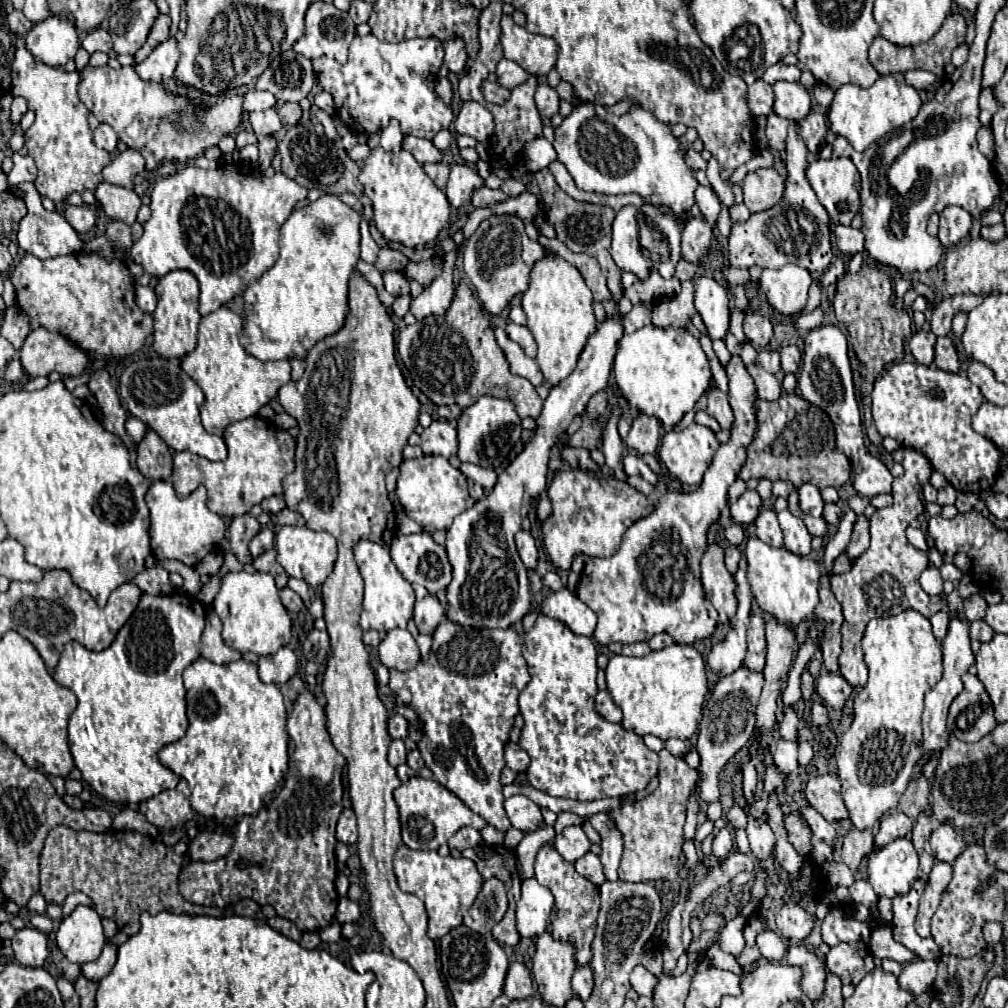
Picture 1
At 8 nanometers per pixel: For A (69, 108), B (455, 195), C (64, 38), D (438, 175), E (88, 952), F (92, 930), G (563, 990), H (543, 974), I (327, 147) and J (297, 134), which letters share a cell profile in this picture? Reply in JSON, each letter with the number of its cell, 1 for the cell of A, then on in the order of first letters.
{"A":1,"B":2,"C":3,"D":4,"E":5,"F":5,"G":6,"H":6,"I":7,"J":7}

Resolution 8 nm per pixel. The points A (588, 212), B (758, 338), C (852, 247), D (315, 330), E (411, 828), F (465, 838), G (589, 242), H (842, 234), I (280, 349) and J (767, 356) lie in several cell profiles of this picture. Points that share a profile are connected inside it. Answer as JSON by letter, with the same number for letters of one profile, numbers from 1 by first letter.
{"A":1,"B":2,"C":3,"D":4,"E":5,"F":6,"G":1,"H":3,"I":4,"J":7}

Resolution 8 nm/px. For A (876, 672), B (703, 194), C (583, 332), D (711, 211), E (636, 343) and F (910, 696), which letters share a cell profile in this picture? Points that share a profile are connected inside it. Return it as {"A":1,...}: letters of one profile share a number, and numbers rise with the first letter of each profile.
{"A":1,"B":2,"C":3,"D":2,"E":4,"F":1}

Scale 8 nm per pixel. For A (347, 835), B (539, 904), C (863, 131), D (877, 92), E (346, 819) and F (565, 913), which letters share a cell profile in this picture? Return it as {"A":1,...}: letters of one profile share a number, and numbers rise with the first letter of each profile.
{"A":1,"B":2,"C":3,"D":3,"E":1,"F":4}

